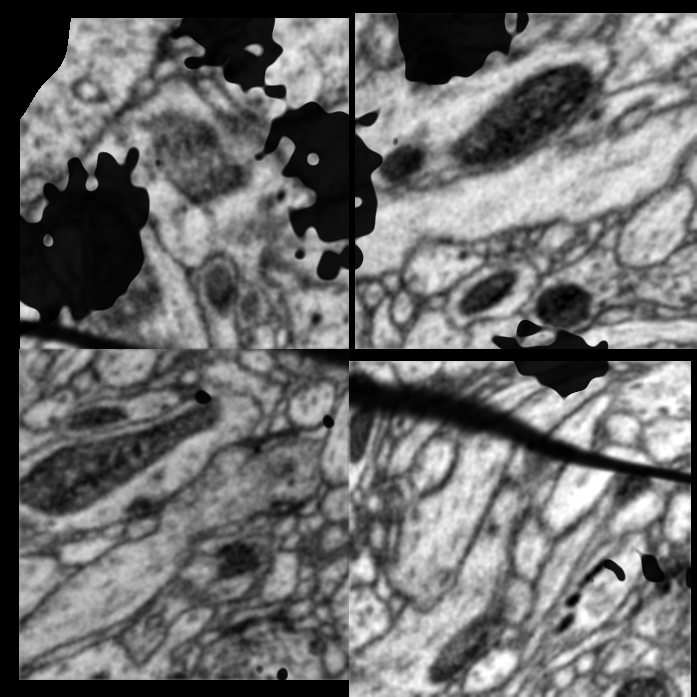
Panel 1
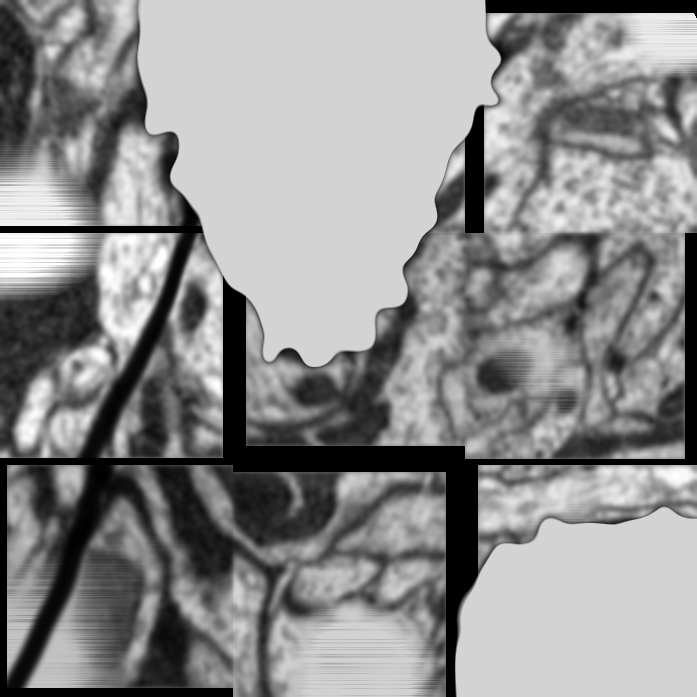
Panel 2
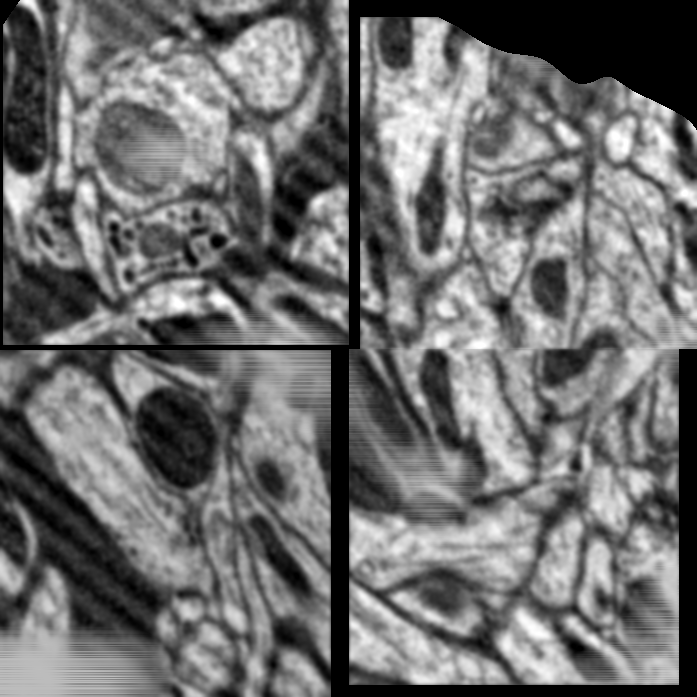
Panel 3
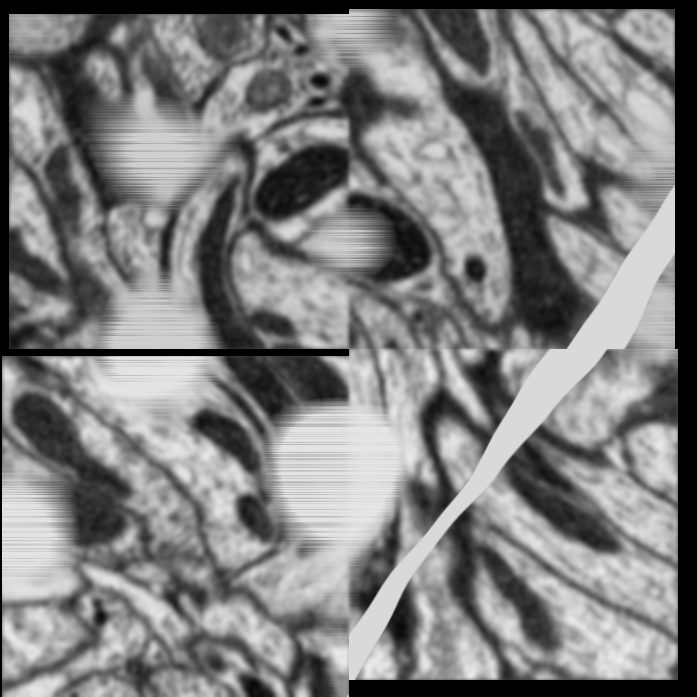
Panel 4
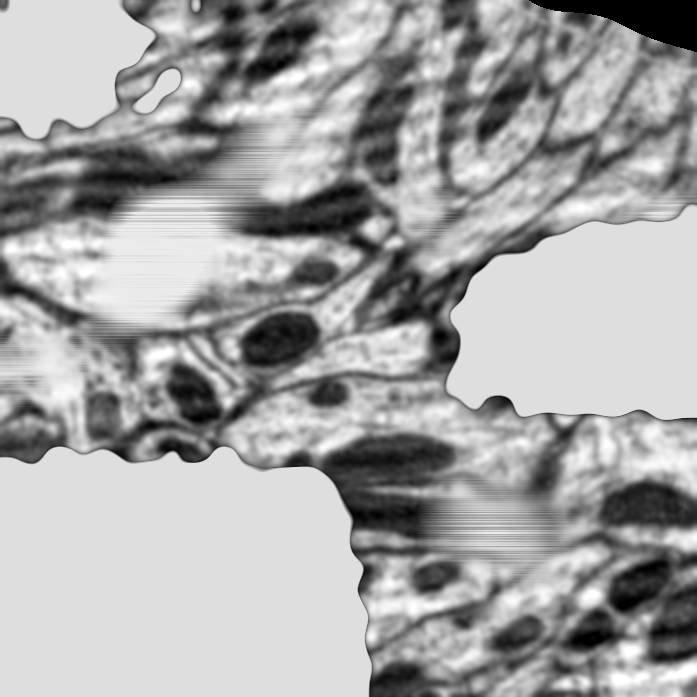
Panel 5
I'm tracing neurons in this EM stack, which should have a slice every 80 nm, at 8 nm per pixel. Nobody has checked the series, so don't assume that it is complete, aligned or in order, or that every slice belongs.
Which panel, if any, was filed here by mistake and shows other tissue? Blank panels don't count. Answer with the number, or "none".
1

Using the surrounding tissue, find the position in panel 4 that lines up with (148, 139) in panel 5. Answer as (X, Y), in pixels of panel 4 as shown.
(531, 101)

